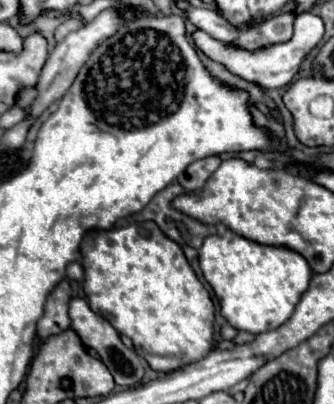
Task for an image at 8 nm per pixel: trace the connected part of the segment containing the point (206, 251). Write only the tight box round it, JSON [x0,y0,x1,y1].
[198,230,312,334]

